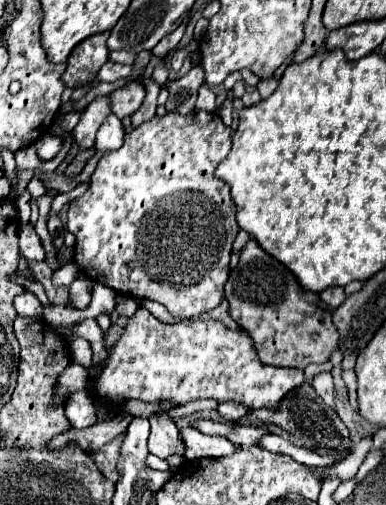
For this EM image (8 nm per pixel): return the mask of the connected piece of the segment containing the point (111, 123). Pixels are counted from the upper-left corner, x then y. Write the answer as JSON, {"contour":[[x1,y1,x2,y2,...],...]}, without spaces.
{"contour":[[111,113,111,115,107,115,107,119,103,121,103,125,97,131,95,149,99,149,99,151,119,149,123,145,123,137,125,137,125,131,121,125,121,119]]}

